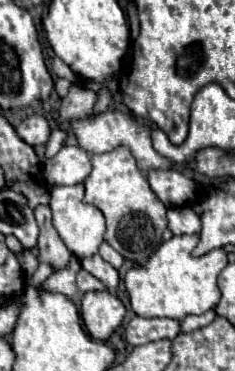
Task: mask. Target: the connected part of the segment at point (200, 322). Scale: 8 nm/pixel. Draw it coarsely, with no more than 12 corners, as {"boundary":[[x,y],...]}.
{"boundary":[[214,309],[202,315],[188,315],[182,331],[202,329],[216,319]]}

